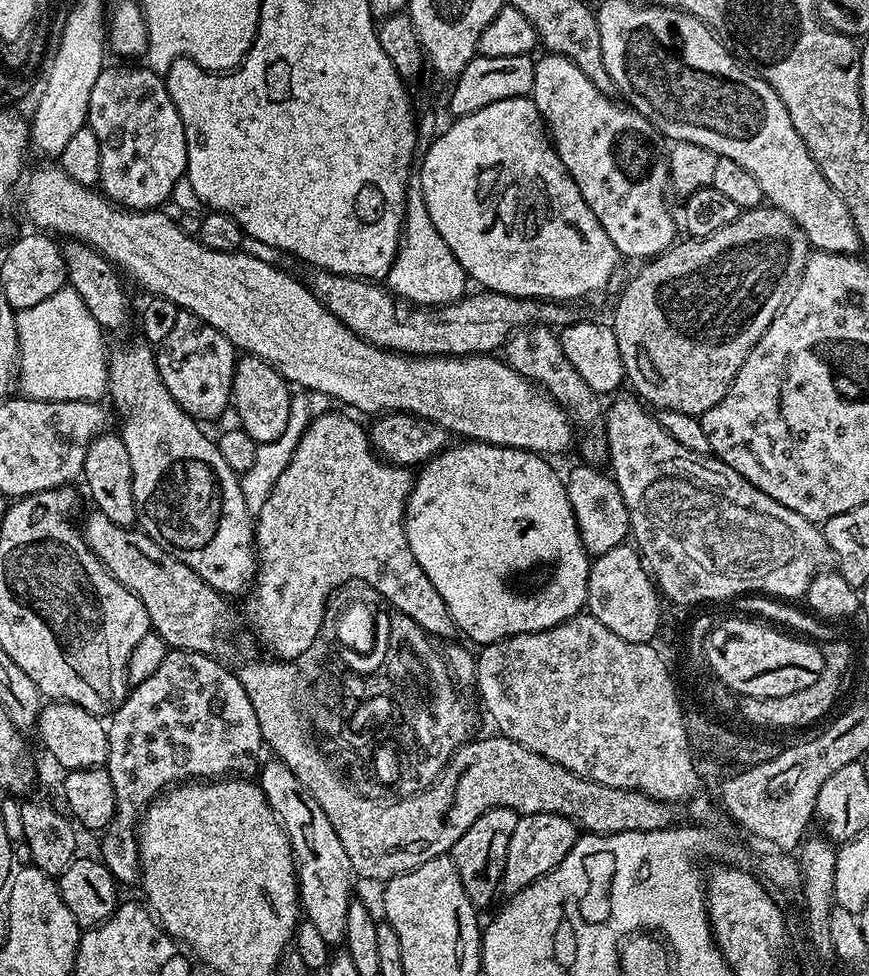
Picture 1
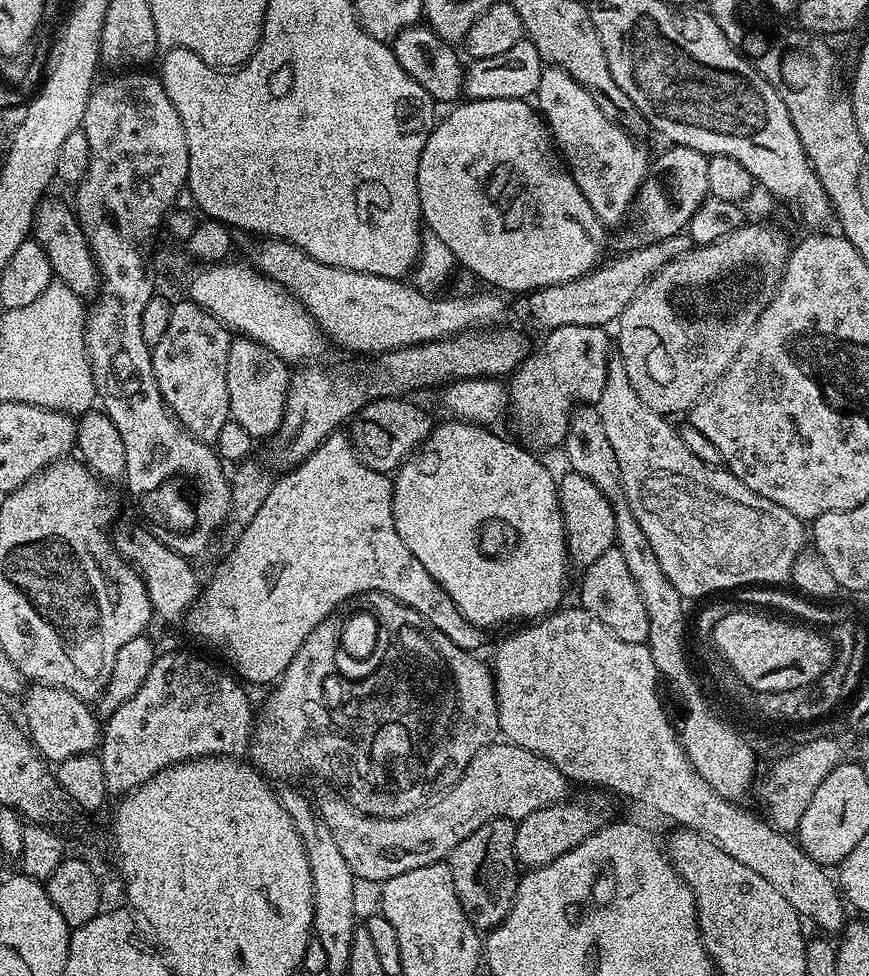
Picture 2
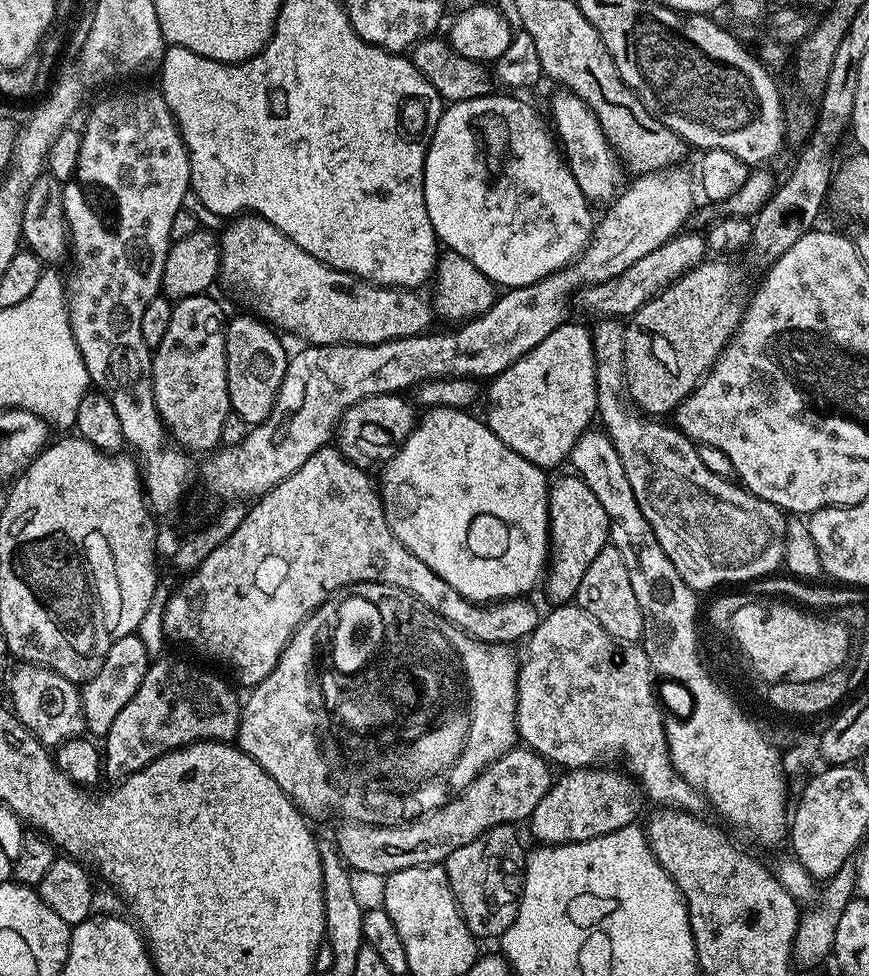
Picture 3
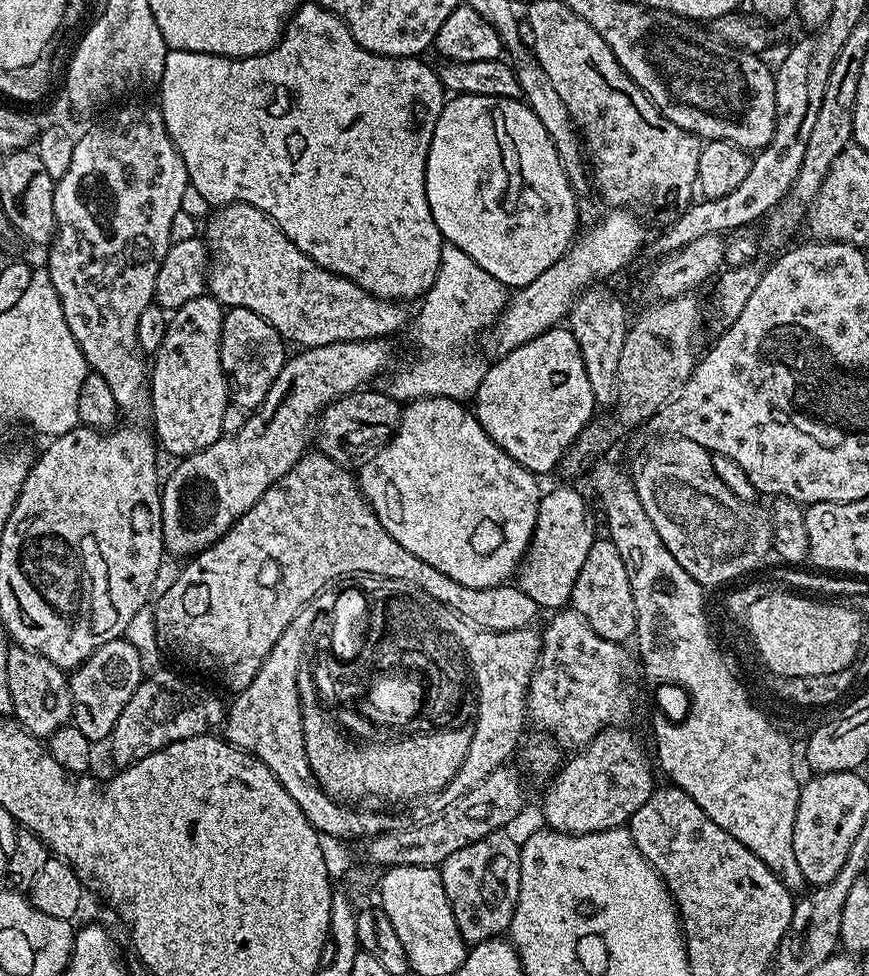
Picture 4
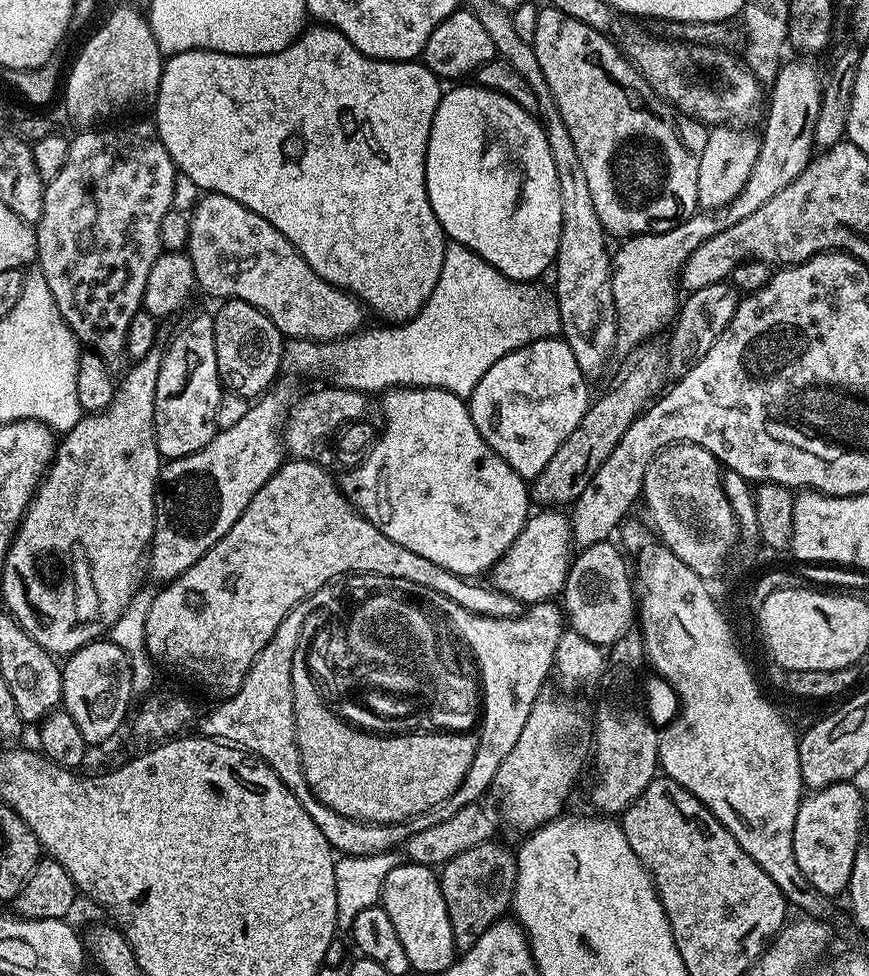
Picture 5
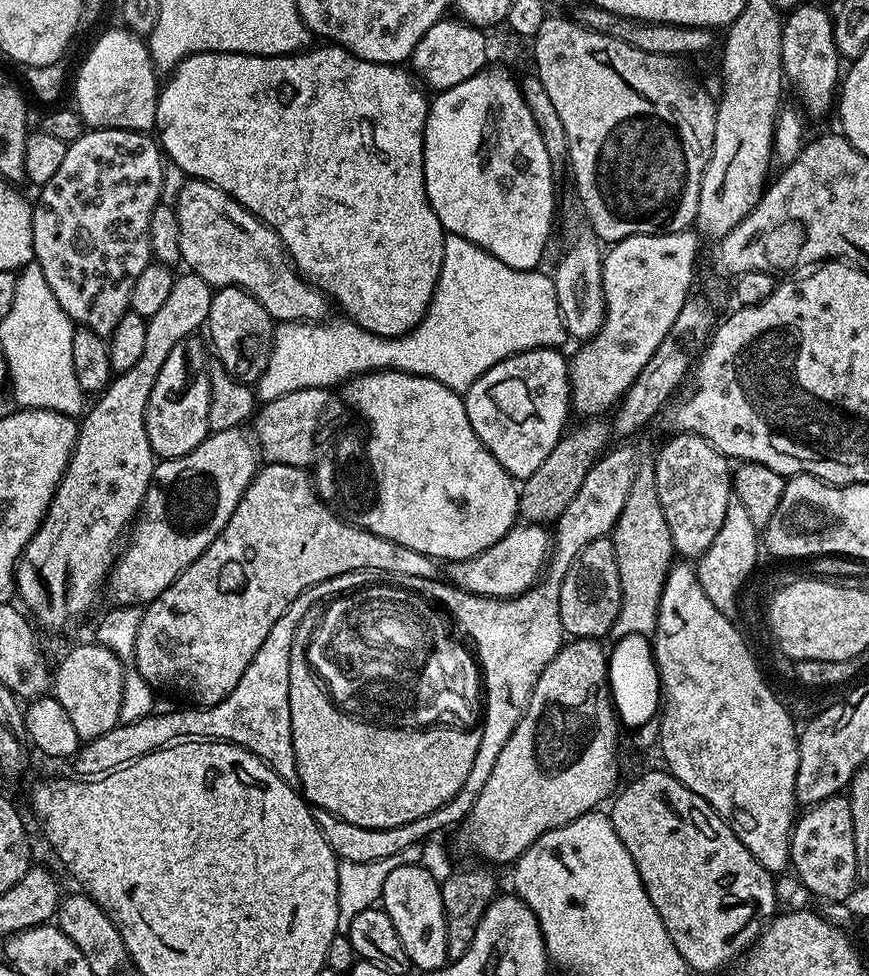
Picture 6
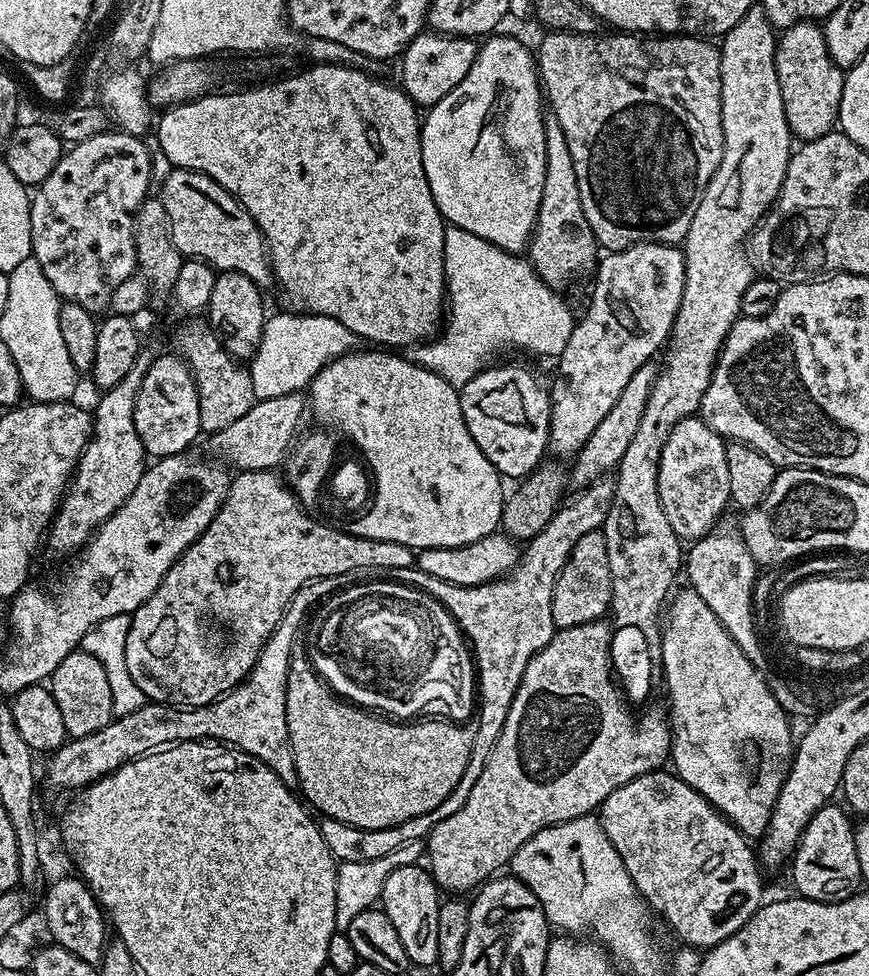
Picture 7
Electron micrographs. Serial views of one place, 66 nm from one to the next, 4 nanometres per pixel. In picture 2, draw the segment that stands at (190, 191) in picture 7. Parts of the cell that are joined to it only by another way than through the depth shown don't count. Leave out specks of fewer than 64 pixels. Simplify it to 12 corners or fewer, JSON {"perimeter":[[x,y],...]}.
{"perimeter":[[264,238],[256,271],[331,343],[387,354],[507,321],[507,299],[439,300]]}

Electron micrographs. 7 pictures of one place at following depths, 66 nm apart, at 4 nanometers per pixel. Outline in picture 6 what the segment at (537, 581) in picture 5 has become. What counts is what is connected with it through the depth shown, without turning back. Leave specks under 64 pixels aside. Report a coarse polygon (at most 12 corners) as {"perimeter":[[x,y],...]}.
{"perimeter":[[517,523],[447,579],[475,596],[521,596],[552,546],[543,524]]}

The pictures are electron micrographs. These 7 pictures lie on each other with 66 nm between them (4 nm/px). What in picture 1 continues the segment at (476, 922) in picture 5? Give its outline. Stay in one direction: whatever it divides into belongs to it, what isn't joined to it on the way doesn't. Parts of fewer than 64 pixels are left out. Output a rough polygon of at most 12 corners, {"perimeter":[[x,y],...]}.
{"perimeter":[[491,808],[450,855],[478,910],[501,895],[514,810]]}

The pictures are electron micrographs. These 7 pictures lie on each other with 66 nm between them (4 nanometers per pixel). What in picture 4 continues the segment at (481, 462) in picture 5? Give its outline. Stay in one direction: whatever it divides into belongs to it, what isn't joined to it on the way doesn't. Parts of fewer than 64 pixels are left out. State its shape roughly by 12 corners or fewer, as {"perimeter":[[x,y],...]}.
{"perimeter":[[450,398],[405,403],[361,494],[462,586],[517,575],[542,487]]}

